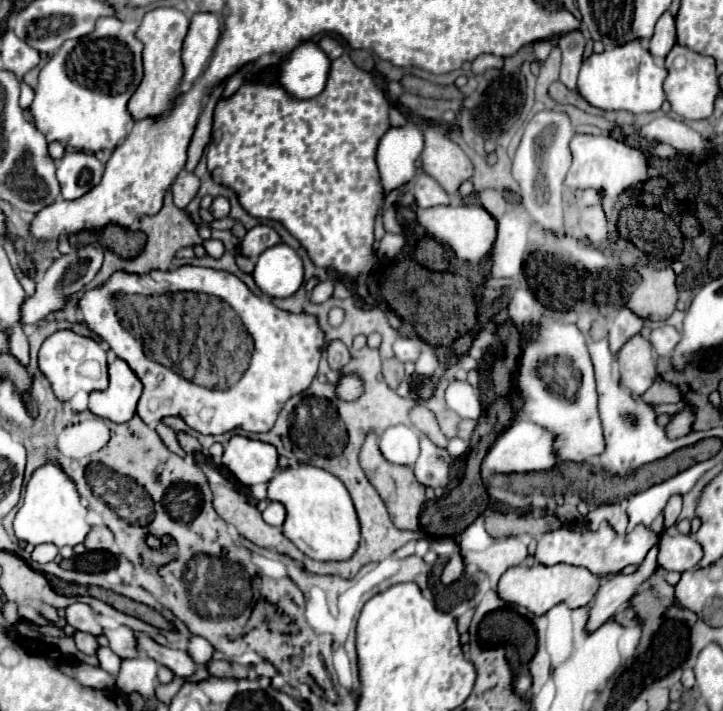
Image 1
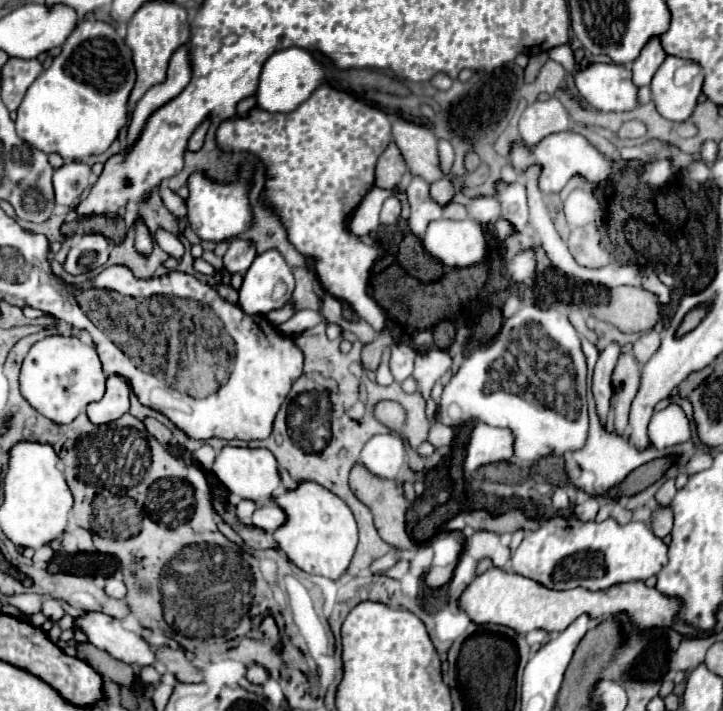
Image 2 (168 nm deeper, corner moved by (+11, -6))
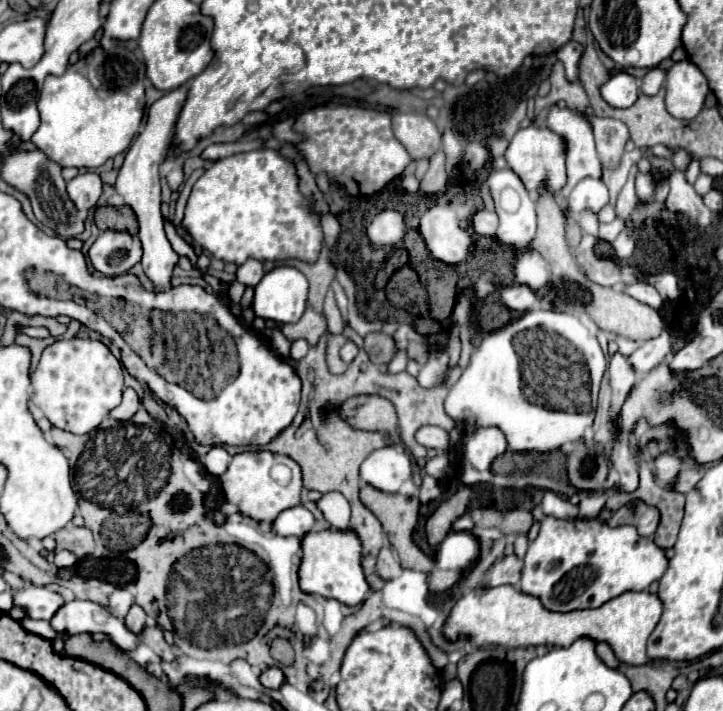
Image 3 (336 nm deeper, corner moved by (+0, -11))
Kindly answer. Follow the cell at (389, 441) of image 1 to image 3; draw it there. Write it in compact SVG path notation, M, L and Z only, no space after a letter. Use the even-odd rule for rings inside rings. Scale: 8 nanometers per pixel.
M396 445L376 449L360 465L360 479L386 493L396 493L410 475L410 459Z

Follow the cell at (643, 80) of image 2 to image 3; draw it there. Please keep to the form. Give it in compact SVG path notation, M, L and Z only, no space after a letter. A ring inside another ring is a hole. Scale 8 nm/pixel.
M654 67L654 69L650 69L650 71L644 75L640 91L642 91L644 95L656 95L656 93L660 91L664 79L666 79L666 71L660 69L660 67Z

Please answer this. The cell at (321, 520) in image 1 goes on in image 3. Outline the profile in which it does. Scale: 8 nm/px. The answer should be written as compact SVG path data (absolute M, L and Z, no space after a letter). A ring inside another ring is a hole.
M320 529L310 531L302 539L302 565L300 565L300 589L312 595L332 597L344 605L360 605L370 593L370 585L364 577L360 555L362 543L356 531L348 529Z

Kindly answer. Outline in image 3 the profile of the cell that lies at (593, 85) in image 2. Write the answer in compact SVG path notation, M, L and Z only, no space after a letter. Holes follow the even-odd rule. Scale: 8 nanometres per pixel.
M618 73L600 85L600 95L610 107L628 109L638 99L636 79L628 73Z

